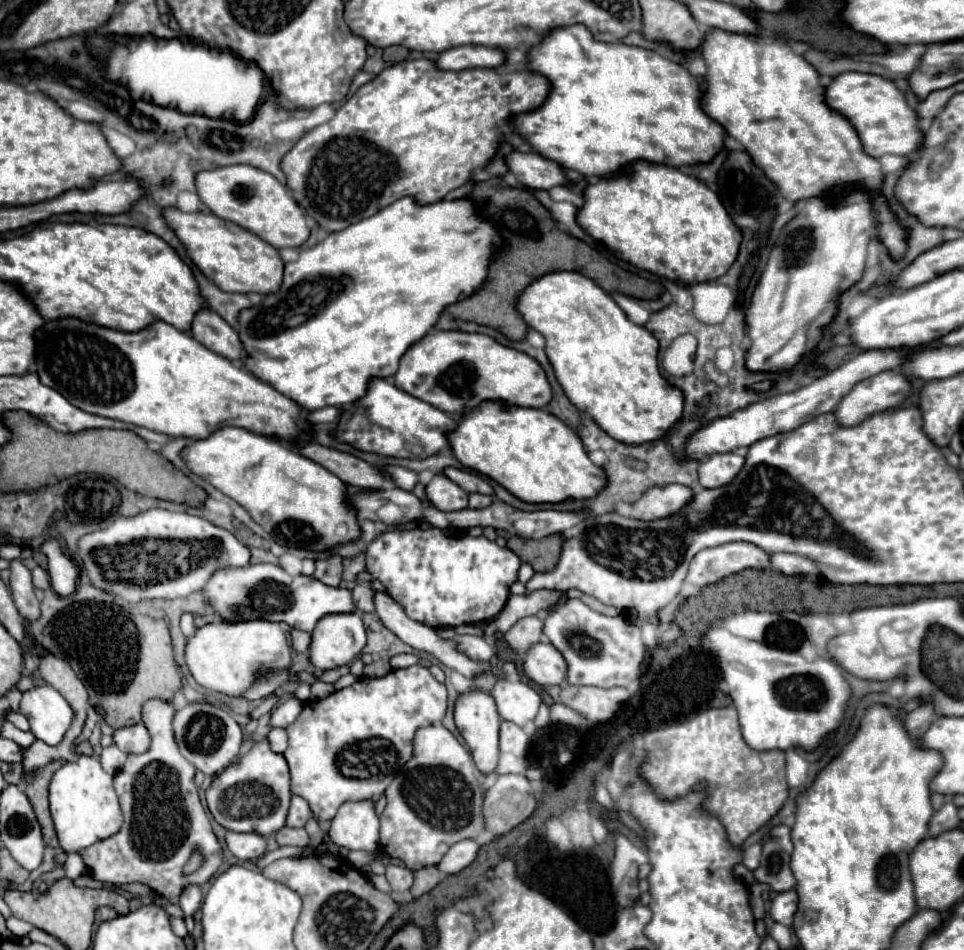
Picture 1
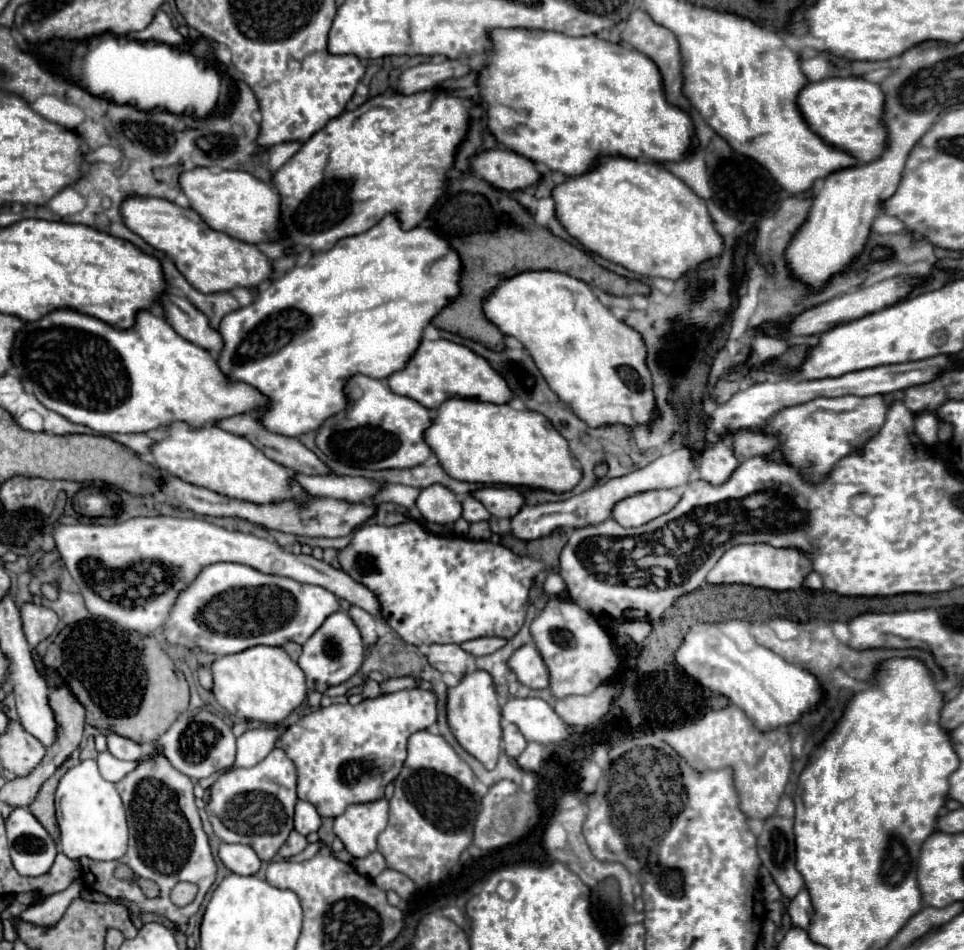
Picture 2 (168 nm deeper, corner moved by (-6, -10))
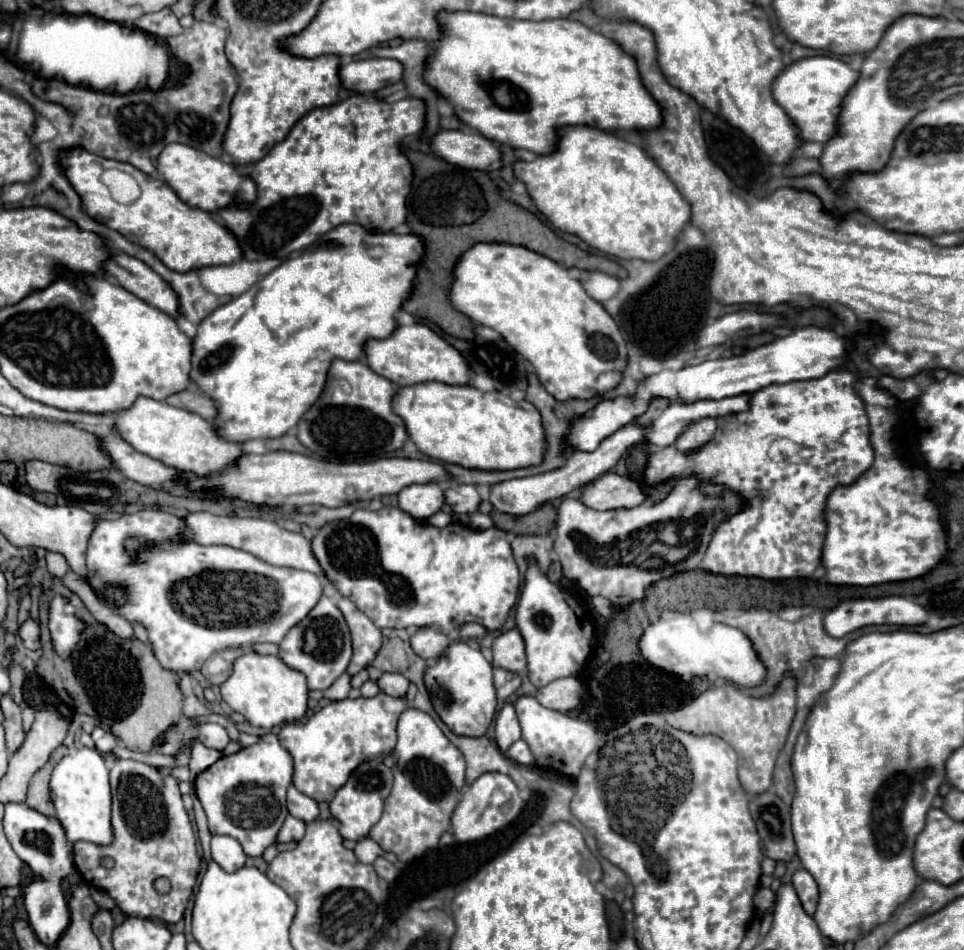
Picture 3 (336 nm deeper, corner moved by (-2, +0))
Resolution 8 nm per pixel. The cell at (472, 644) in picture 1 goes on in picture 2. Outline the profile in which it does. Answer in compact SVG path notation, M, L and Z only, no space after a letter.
M432 644L428 652L428 662L440 672L452 672L464 676L470 670L472 656L458 644Z

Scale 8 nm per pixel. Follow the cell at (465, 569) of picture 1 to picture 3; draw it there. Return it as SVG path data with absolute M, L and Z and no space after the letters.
M382 506L376 512L356 508L348 522L324 524L312 538L312 550L334 588L350 598L378 628L420 628L438 624L444 634L454 634L464 622L478 622L486 630L498 630L516 604L520 590L518 566L504 530L494 526L488 530L474 530L464 524L436 528L414 520L394 506Z

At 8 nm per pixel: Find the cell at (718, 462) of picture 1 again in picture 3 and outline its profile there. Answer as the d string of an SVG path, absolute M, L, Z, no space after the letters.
M702 418L698 422L692 422L690 426L686 426L686 430L678 436L676 440L676 448L680 452L692 452L698 450L700 446L704 446L706 442L712 440L716 432L716 420L714 418Z

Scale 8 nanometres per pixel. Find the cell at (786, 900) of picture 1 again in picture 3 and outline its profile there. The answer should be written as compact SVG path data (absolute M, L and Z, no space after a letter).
M800 868L794 872L792 882L794 882L794 888L798 892L798 898L804 906L804 910L812 916L816 912L816 906L818 906L818 884L816 884L816 880L812 878L812 874L808 870Z

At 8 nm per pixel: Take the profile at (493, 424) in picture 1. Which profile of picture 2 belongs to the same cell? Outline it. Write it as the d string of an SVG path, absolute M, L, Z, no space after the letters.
M446 400L434 416L434 424L426 430L426 442L438 456L440 466L456 480L478 482L478 484L526 484L532 490L548 492L570 492L582 480L582 468L574 464L566 438L552 426L552 422L538 412L514 410L508 404L490 404L482 400Z

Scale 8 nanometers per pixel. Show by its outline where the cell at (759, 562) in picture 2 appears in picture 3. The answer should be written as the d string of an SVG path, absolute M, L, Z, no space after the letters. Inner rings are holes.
M830 370L830 374L822 376L822 378L814 378L810 382L788 382L786 386L766 386L758 392L754 392L750 396L750 402L748 402L748 410L746 412L738 412L738 414L728 414L728 416L722 416L718 418L718 428L716 428L716 434L714 438L694 450L694 452L678 452L674 446L666 446L662 450L650 450L648 452L648 460L646 460L646 468L644 468L644 482L646 486L658 486L658 484L664 484L668 480L682 480L682 478L688 478L688 476L694 476L698 478L698 488L706 494L706 496L716 496L720 494L722 490L734 490L744 506L738 514L732 514L730 518L724 518L720 524L718 524L718 530L714 530L712 534L712 540L710 540L710 546L704 554L704 560L702 560L702 568L708 570L708 572L714 572L714 574L738 574L738 576L756 576L756 578L766 578L766 580L778 580L778 578L810 578L812 572L820 566L822 562L822 546L824 546L824 538L826 538L826 518L824 518L824 508L826 508L826 498L830 496L830 492L836 488L836 486L848 486L848 484L854 484L874 462L874 448L870 444L870 424L868 424L868 416L866 416L866 410L864 410L864 404L862 400L858 398L858 394L854 392L854 382L856 382L856 376L848 370ZM780 438L786 438L794 444L798 444L798 452L790 458L784 458L780 462L774 462L770 460L768 456L768 446L774 442L774 440L780 440Z

